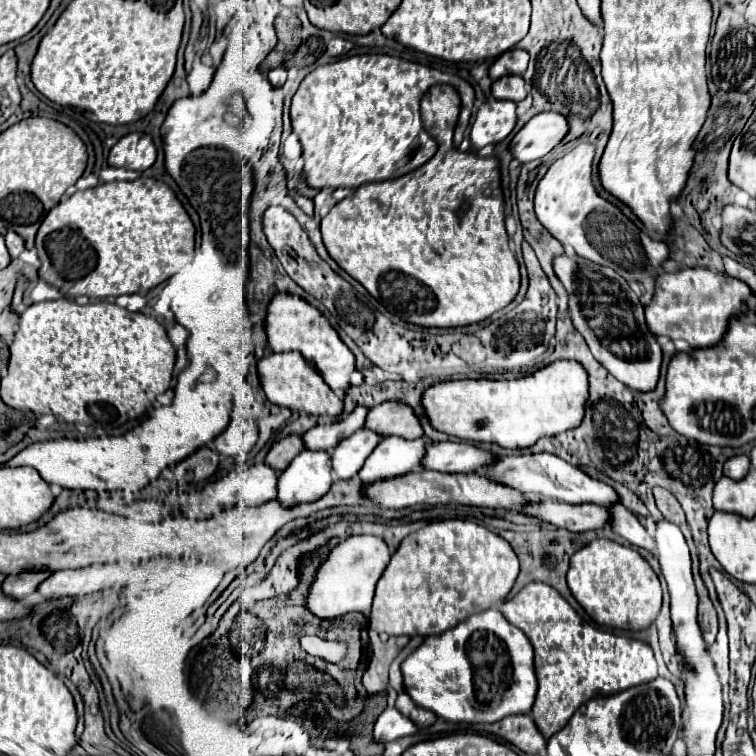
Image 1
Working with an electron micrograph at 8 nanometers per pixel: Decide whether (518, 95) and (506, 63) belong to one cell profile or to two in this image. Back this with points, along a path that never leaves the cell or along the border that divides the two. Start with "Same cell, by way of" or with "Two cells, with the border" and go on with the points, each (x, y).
Two cells, with the border (493, 80), (499, 79), (500, 77), (505, 77), (507, 74), (524, 76)

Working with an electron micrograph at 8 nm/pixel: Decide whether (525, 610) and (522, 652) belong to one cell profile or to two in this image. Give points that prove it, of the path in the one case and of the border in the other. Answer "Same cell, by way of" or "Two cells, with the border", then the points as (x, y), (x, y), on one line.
Two cells, with the border (496, 605), (498, 611), (508, 620), (508, 623), (524, 632), (524, 635), (528, 637), (533, 647), (533, 660), (538, 690), (530, 713)

